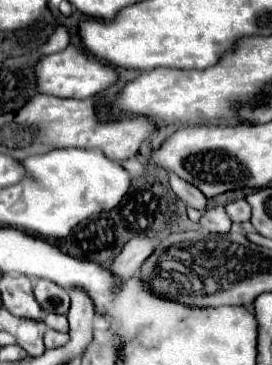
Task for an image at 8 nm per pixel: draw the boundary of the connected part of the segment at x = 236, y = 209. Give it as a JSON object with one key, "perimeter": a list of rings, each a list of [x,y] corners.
{"perimeter":[[[245,199],[229,203],[225,209],[227,209],[227,215],[231,217],[231,221],[237,221],[237,223],[249,221],[249,217],[251,217],[251,207],[249,207],[249,203]]]}

